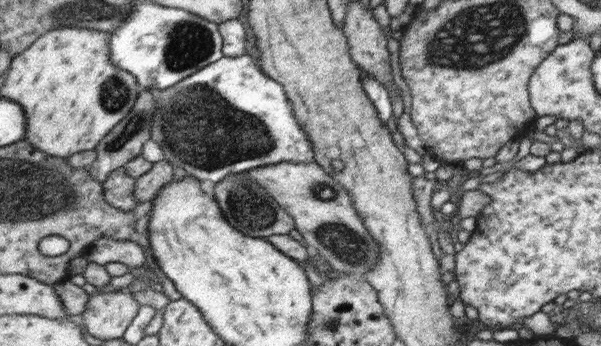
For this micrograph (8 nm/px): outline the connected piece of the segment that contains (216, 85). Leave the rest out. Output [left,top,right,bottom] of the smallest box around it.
[152,54,315,186]

